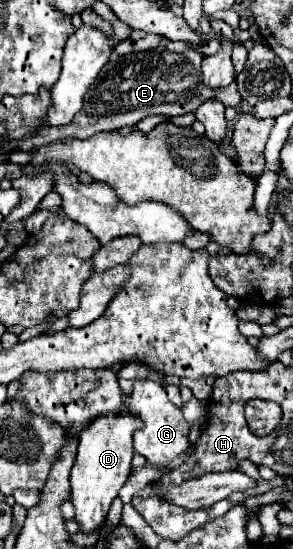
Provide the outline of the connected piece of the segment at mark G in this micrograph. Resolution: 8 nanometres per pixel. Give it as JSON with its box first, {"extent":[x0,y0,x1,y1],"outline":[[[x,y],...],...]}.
{"extent":[128,380,190,464],"outline":[[[136,380],[134,390],[128,398],[128,408],[130,408],[130,414],[142,420],[144,424],[144,428],[134,434],[134,450],[142,454],[150,464],[168,464],[172,458],[176,458],[190,446],[188,444],[190,426],[182,420],[180,408],[176,408],[168,400],[168,394],[162,384],[152,380]]]}

